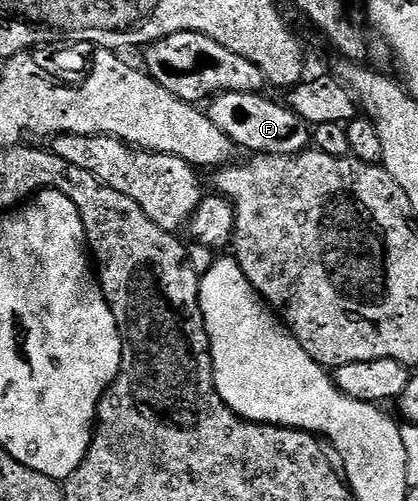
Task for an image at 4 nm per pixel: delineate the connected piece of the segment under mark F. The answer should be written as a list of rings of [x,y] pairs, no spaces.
[[[222,93],[212,96],[207,104],[206,110],[210,121],[230,137],[237,148],[245,147],[252,155],[301,155],[303,151],[309,150],[314,143],[313,128],[298,113],[294,113],[291,107],[283,102],[275,103],[272,99],[267,99],[264,93]]]

